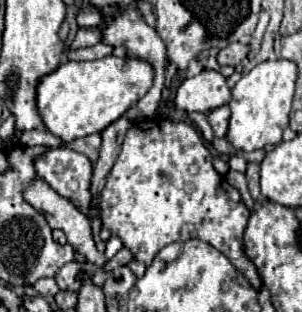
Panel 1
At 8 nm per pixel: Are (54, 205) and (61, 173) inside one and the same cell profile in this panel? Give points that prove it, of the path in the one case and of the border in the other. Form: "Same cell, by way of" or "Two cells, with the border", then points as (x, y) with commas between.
Two cells, with the border (37, 177), (42, 178), (52, 190), (55, 190), (60, 196), (71, 200), (84, 214), (92, 218)

